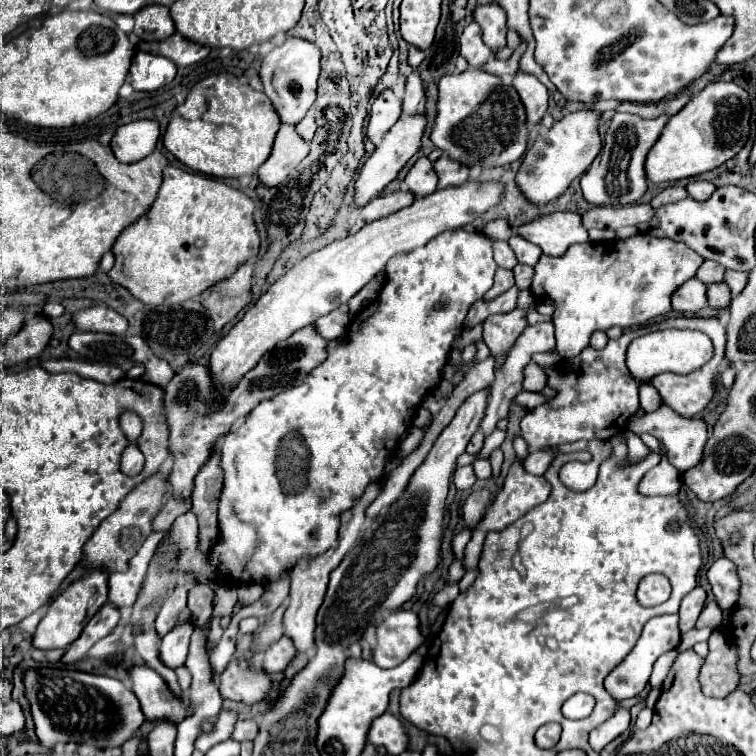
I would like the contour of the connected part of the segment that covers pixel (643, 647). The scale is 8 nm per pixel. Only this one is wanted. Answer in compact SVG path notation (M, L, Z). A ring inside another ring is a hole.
M670 614L670 616L656 616L652 620L646 622L642 636L638 640L638 644L634 646L634 650L608 674L606 684L608 684L608 694L614 700L624 700L624 698L634 698L638 696L644 686L648 684L648 678L652 674L652 666L658 660L660 654L676 648L680 644L680 630L678 630L678 614Z

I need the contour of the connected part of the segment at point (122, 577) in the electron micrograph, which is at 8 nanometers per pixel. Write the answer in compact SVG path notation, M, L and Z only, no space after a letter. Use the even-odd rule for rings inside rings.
M152 532L150 538L138 550L138 554L130 560L130 570L110 574L108 602L112 606L116 606L116 608L134 606L134 602L142 590L142 584L146 580L146 572L148 572L152 554L154 554L154 546L162 540L162 536L164 536L164 532Z

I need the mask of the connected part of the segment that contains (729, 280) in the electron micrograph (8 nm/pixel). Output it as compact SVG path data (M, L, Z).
M728 270L724 282L730 286L732 296L738 296L738 294L742 292L742 288L746 286L746 280L748 280L748 272L734 272L734 270Z

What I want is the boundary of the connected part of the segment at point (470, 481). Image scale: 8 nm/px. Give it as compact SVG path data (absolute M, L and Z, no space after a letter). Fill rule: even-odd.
M472 464L456 468L456 472L454 472L454 486L458 490L468 490L468 488L474 486L474 482L476 482L476 474L474 474Z

